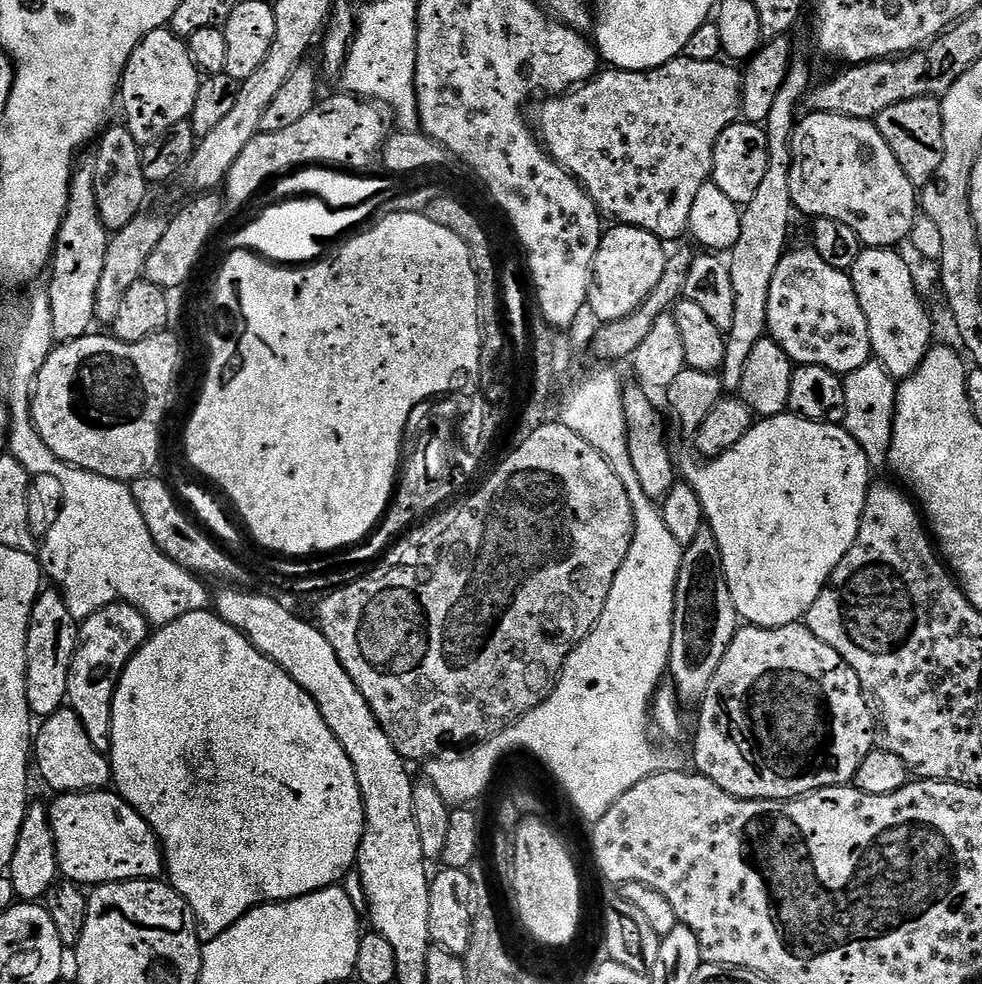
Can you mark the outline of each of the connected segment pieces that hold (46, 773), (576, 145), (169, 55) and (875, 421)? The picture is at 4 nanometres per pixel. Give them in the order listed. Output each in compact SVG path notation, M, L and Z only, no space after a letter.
M68 706L61 707L60 711L47 717L39 725L38 731L34 736L34 768L40 771L40 776L53 788L53 793L63 794L65 792L94 792L104 790L109 787L112 780L112 766L107 755L99 753L94 748L90 737L83 728L78 714L72 711Z
M683 54L675 60L666 62L657 68L651 68L645 72L626 72L623 70L604 70L592 77L587 84L581 84L579 88L573 88L571 92L553 95L540 108L540 128L538 124L538 136L548 153L557 164L580 181L581 186L590 194L590 198L596 203L601 213L613 216L613 221L623 222L638 228L645 228L650 234L654 234L659 240L671 242L679 236L689 235L688 219L690 210L694 207L694 198L698 190L702 190L704 184L709 183L712 175L712 163L714 162L714 146L726 130L726 126L737 123L742 112L742 76L735 72L733 65L720 60L710 62L694 62L689 56Z
M167 27L154 30L142 38L142 42L130 54L128 64L124 68L124 77L120 79L118 93L119 107L124 107L123 123L134 134L134 142L142 146L154 142L162 134L166 134L175 124L185 123L194 110L194 98L198 98L202 73L192 61L192 55L187 43L181 37L174 35Z
M869 362L858 366L858 370L847 373L843 377L846 390L846 414L843 427L862 446L869 465L873 469L884 468L888 462L888 451L892 441L892 427L896 417L897 381L878 362Z

